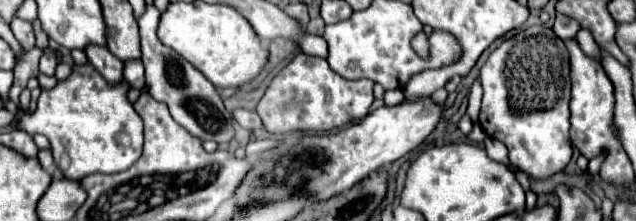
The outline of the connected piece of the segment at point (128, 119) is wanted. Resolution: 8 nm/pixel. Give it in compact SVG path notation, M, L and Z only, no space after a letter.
M91 64L73 66L73 74L67 80L57 82L53 90L41 92L37 110L33 114L23 114L23 118L19 120L19 128L29 134L43 134L49 138L55 164L69 180L81 180L83 176L89 174L123 172L129 166L133 166L133 162L141 156L141 148L143 148L143 120L127 100L125 96L127 90L129 90L127 82L117 86L105 84L105 80L95 72Z

